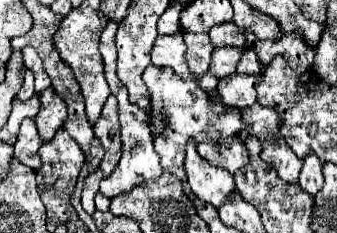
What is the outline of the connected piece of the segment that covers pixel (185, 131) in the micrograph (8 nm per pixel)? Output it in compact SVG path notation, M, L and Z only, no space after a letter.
M149 65L143 73L143 81L147 81L147 87L151 95L151 111L150 116L155 122L159 119L159 115L167 115L167 123L169 129L161 135L155 137L155 151L161 155L161 165L165 171L171 171L173 175L177 175L183 183L183 189L187 191L187 181L185 181L185 171L183 171L183 159L185 159L185 145L189 139L205 141L205 139L215 139L215 137L231 137L237 135L245 129L243 117L239 107L225 107L223 113L215 113L213 111L213 101L221 99L217 91L207 93L205 89L201 89L197 85L197 81L193 79L181 79L171 67L157 67L157 65Z

